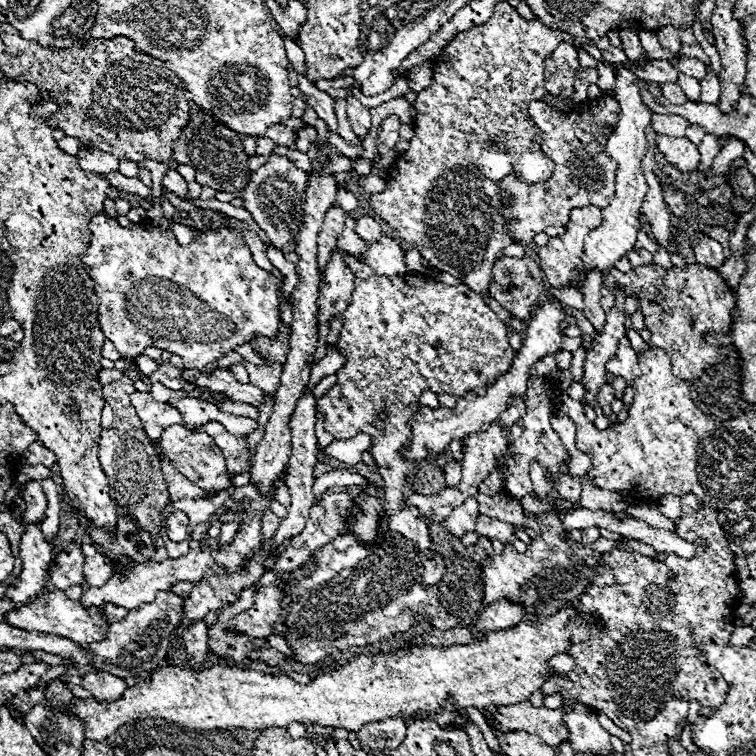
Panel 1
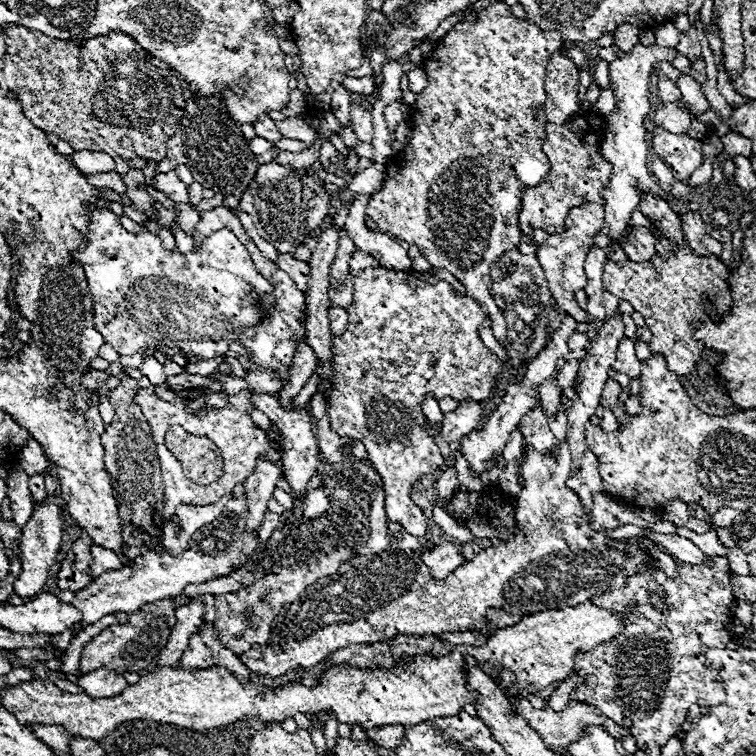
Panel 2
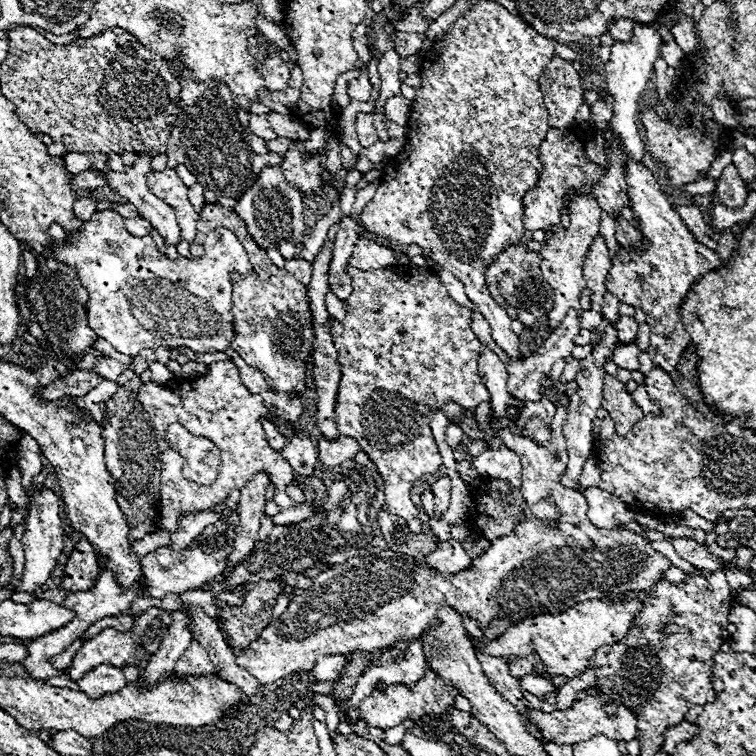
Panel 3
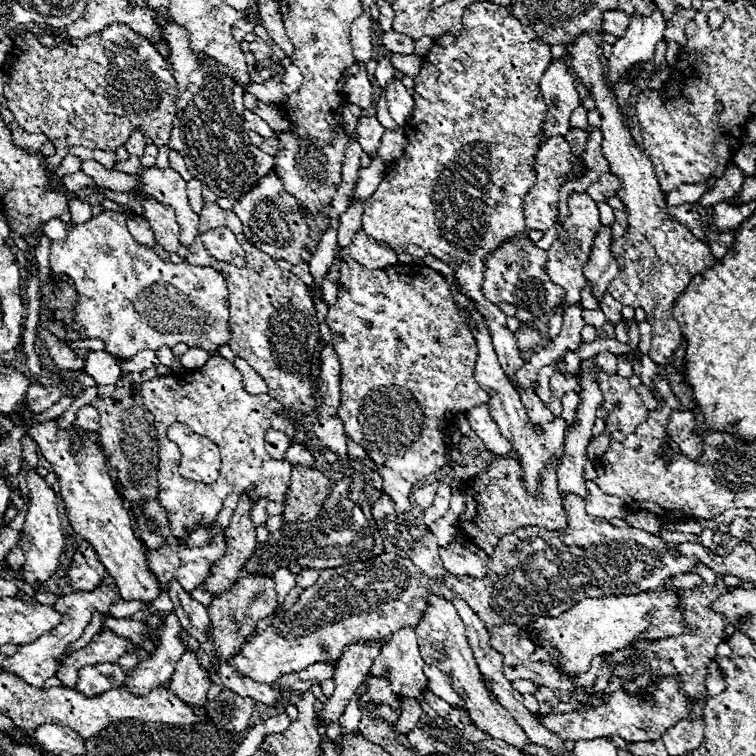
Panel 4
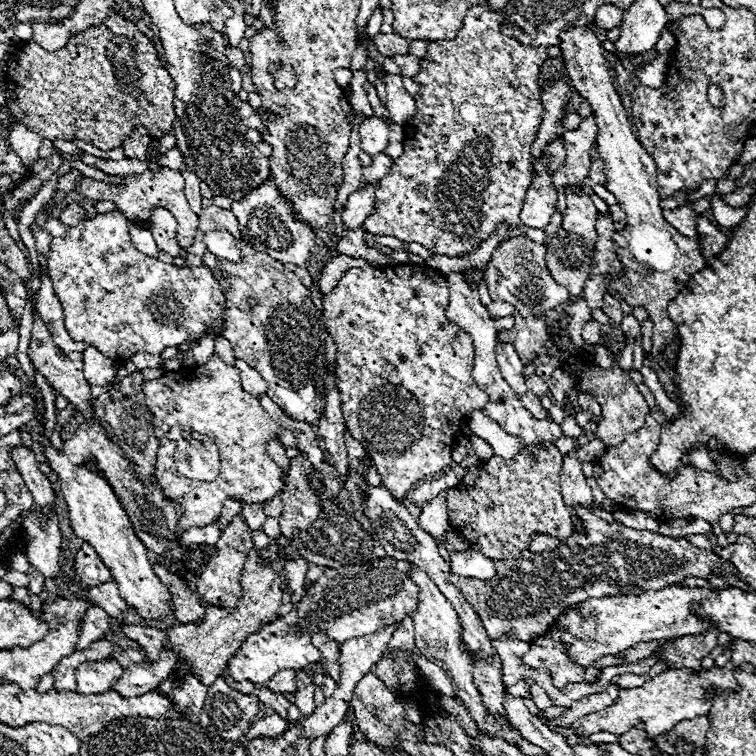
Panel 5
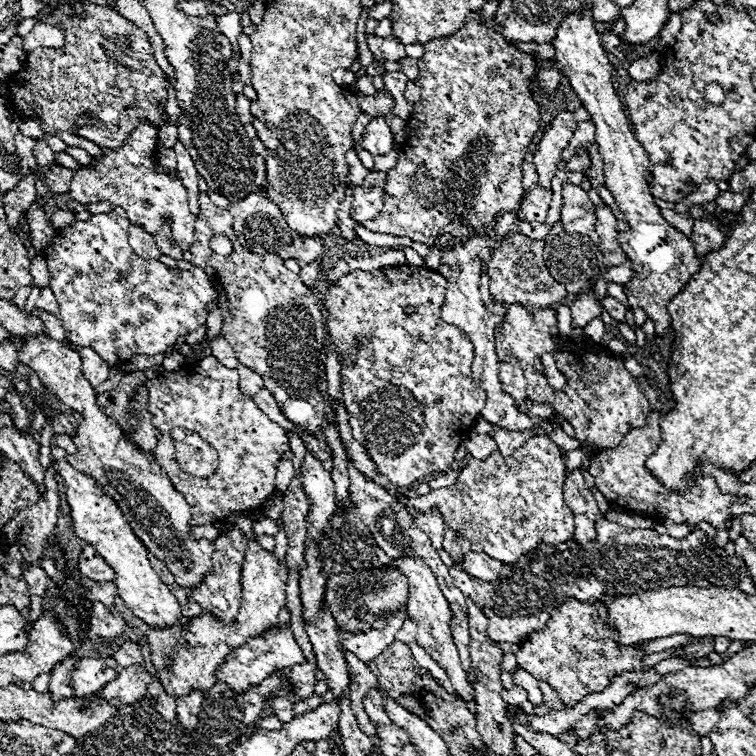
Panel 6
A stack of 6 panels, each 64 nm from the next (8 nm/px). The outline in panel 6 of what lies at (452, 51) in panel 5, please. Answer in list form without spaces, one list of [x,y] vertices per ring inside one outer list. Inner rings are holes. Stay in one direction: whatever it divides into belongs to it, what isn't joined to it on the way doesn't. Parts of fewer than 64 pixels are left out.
[[[480,12],[470,14],[470,18],[466,18],[466,26],[462,26],[462,30],[458,30],[458,34],[454,34],[454,38],[440,38],[436,42],[426,42],[424,44],[424,56],[418,60],[418,78],[414,80],[416,86],[421,88],[421,99],[414,105],[414,114],[408,120],[408,138],[402,144],[402,152],[398,158],[396,168],[388,171],[388,180],[384,186],[384,206],[378,214],[378,218],[374,220],[366,220],[364,228],[372,230],[372,232],[380,232],[380,234],[392,234],[392,236],[406,236],[414,242],[422,242],[430,248],[438,248],[438,236],[442,234],[450,234],[462,242],[466,242],[466,238],[470,238],[470,230],[486,230],[486,226],[494,220],[496,214],[506,214],[512,210],[518,210],[518,204],[522,200],[524,194],[524,186],[522,186],[522,166],[524,166],[524,156],[528,152],[528,144],[534,138],[534,134],[540,128],[540,104],[534,100],[532,92],[532,80],[536,76],[538,64],[536,64],[536,56],[518,50],[510,40],[506,40],[502,34],[498,34],[494,30],[494,20],[482,22]]]

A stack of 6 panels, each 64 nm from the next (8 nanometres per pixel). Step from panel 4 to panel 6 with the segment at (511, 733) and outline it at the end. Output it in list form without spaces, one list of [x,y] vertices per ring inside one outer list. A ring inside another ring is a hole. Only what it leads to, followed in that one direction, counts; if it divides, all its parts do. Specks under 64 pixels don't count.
[[[398,558],[394,560],[398,570],[408,578],[410,584],[410,602],[408,602],[408,616],[412,618],[412,622],[416,624],[416,644],[424,648],[426,654],[430,654],[432,660],[438,662],[438,666],[442,666],[450,678],[450,682],[454,684],[456,694],[464,700],[464,702],[472,702],[474,700],[474,688],[468,682],[468,672],[464,670],[460,656],[458,656],[458,648],[454,644],[452,638],[452,628],[450,628],[450,620],[452,620],[452,610],[448,600],[444,598],[444,594],[440,592],[436,578],[432,576],[430,568],[416,558]]]

